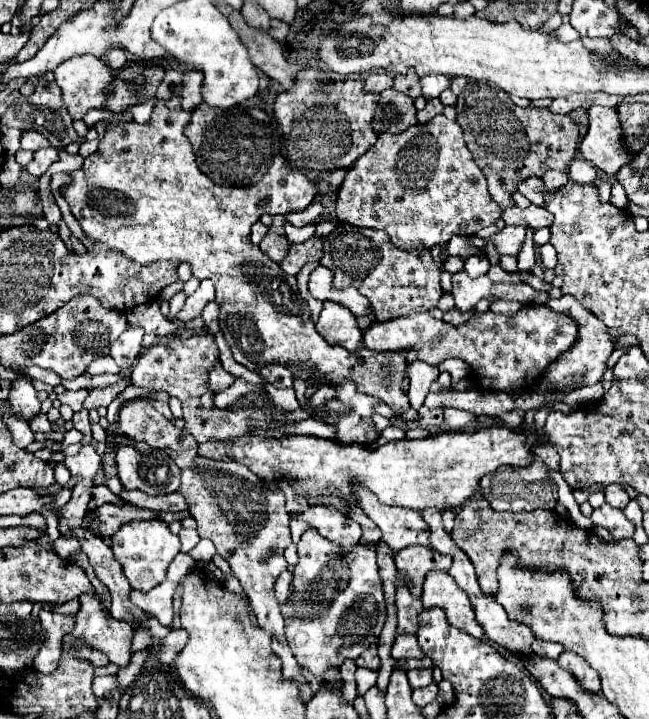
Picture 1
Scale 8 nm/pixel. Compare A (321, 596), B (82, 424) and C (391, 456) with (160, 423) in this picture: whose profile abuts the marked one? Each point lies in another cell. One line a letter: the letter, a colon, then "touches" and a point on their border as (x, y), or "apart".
A: touches (287, 639)
B: apart
C: touches (237, 462)

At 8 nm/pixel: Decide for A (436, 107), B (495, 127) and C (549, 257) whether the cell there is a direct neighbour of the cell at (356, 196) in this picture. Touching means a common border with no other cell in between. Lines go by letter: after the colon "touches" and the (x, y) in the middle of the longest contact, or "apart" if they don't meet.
A: touches (430, 118)
B: touches (477, 165)
C: apart

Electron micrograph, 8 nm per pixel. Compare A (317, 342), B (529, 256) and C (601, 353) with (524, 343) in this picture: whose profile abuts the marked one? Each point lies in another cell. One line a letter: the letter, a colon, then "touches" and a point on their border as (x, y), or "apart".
A: touches (383, 351)
B: apart
C: touches (572, 344)

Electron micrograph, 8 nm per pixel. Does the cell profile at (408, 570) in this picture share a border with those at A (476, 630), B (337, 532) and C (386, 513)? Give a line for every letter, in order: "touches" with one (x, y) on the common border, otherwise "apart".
A: touches (425, 577)
B: apart
C: touches (410, 546)

